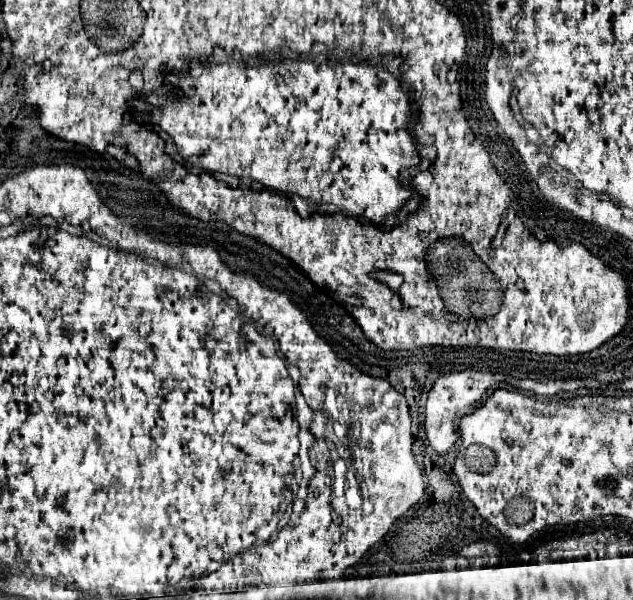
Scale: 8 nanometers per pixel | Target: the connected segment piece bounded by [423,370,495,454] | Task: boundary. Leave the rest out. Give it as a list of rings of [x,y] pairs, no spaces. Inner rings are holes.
[[[461,370],[461,372],[451,372],[445,376],[439,376],[433,384],[433,388],[427,394],[427,404],[425,404],[425,434],[429,444],[433,446],[435,452],[445,454],[449,452],[455,442],[457,442],[457,420],[461,418],[461,414],[471,408],[473,404],[477,404],[481,400],[481,396],[493,388],[495,382],[491,382],[491,378],[483,372],[477,370]]]

